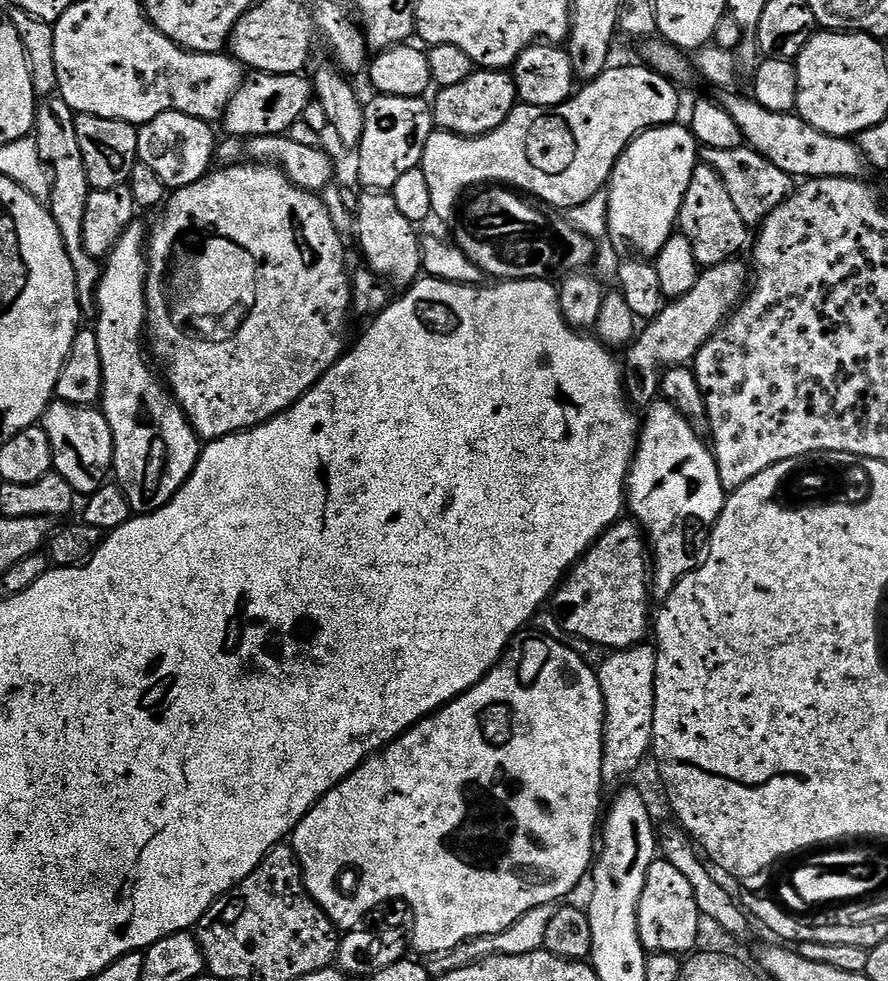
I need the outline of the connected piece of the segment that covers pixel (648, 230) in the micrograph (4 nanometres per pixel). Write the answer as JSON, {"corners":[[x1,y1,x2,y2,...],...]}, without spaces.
{"corners":[[673,122,671,124,664,124,660,128,651,128,645,132,635,136,631,142,628,143,628,148,618,158,618,162,612,171,612,179,606,185,606,195,608,197,608,240,620,252,625,252,623,255,628,258,654,258,662,250,662,246,666,246,666,242,678,228,678,221,680,218,680,211,682,210,682,202,686,198,686,190,690,190,690,178,694,178,694,170,698,163,698,145,691,127,680,125,680,122]]}

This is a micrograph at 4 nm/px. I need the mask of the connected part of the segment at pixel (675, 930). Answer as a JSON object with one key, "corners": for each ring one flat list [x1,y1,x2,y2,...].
{"corners":[[657,858,646,874,646,886,638,902,638,934,642,946,649,953,691,953,697,947,695,944,700,936,700,924,702,917,698,902,694,902,690,882,686,882,686,877,679,870,674,870,668,860]]}

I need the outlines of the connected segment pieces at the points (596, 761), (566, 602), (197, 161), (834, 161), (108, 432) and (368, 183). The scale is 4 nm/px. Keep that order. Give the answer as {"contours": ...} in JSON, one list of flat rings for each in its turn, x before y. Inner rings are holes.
{"contours":[[[528,636,517,639,515,642,508,645,508,651,504,653,492,669,487,672,482,678,482,682,478,682,470,690,463,692,457,700,451,700,449,704,445,704,443,708,439,708,437,712,427,716,420,723,415,724,410,731,402,733,401,736,393,744,388,744,381,748,379,752,369,756,364,763,359,764,341,784,334,786,326,795,318,801,306,815,300,819,300,825,292,831,290,837,290,846,296,852,296,857,300,859,300,868,304,871,304,885,306,890,314,898,314,902,321,910,323,910,332,923,340,930,356,930,361,927,360,919,363,916,371,914,375,908,380,908,383,904,388,904,391,900,405,900,412,907,412,936,410,932,410,944,413,949,417,948,421,952,419,955,424,958,441,956,450,950,454,950,458,946,462,946,467,940,477,940,479,936,497,936,499,932,505,932,510,926,514,926,514,922,518,922,518,918,522,918,522,914,526,914,530,910,540,908,543,904,555,905,556,900,560,900,563,896,568,896,580,883,585,883,586,877,589,875,590,869,594,863,594,853,598,848,598,825,602,820,602,804,600,808,600,791,606,788,604,775,602,774,602,762,604,761,604,699,602,698,602,686,596,677,597,669,592,668,575,652,572,648,567,648,560,640,555,640,552,636]],[[631,518,609,524,608,529,596,539,595,544,580,557,567,576,560,582,551,597,551,607,556,607,556,620,572,636,597,644,604,650,623,650,643,644,650,636,650,548,646,543,643,528]],[[173,111,158,114,158,118,139,125,138,131,135,133,136,155,139,163,150,166,150,170,154,170,154,174,158,174,158,178,162,178,165,189,175,190,190,186,207,176,213,167,218,136,212,133,212,128,213,125,209,121,199,120,190,114]],[[732,90,725,91,722,103,730,118,734,118,738,130,742,130,744,144,774,162,778,170,793,178,801,176,799,179,804,182,826,178,869,179,868,159,862,154,855,139,822,134,822,130,814,130,814,126,810,126,810,122,806,122,796,112,766,110,766,106,762,106,751,95,735,96,734,93]],[[53,402,44,413,42,426,50,438,55,475,66,478,76,493,87,498,109,483,113,471,114,438,110,422,106,422,99,407,87,408]],[[379,94,373,95,373,100,370,99,364,106,364,129,362,130,362,142,360,143,356,156,356,176,360,179,361,189,364,190,391,190,394,182,398,182,398,178,402,178,402,174,406,174,409,170,419,168,422,162,422,154,426,150,426,142,430,138,430,134,434,130,434,121,432,118,432,104,427,99,414,98,398,98,397,96,381,96]]]}

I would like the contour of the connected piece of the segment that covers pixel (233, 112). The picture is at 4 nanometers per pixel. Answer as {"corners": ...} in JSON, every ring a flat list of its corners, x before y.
{"corners":[[256,74,245,79,244,85,236,91,230,106,224,112,222,125,229,137,247,138,250,136,282,136,288,128,305,119,304,111,314,100,314,84,307,75,270,76]]}

